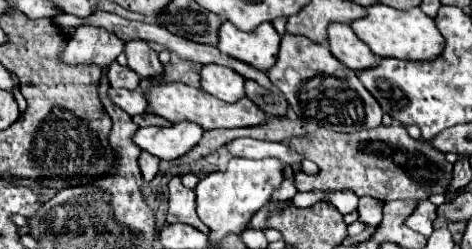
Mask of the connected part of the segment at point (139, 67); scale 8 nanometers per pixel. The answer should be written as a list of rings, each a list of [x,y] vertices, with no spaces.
[[[130,40],[126,42],[124,50],[128,58],[128,66],[142,78],[160,78],[164,74],[164,66],[158,60],[158,54],[148,46],[144,40]]]

